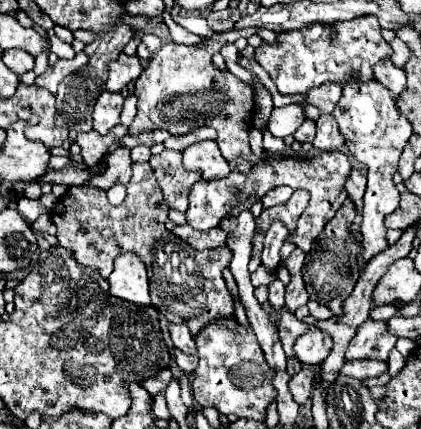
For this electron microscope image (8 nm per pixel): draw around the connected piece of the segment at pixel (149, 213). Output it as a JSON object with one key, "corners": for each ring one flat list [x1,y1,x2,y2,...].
{"corners":[[133,163,133,177,127,183,127,197,119,207,113,207,103,189,93,189,93,187,69,187,69,191,55,203,51,211,51,219,57,227,57,239,61,247,67,247,75,253,75,259,81,265,89,265,97,269,104,278,108,278,113,271,113,259,121,253,135,251,141,255,149,269,149,281,151,281,151,305,157,307,161,315,165,315,171,323,177,321,177,315,183,317,185,325,193,335,201,331,201,327,207,327,213,319,233,319,235,317,235,303,233,297,227,289,227,283,223,279,223,271,229,269,229,247,215,247,209,251,197,251,189,247,185,241,177,239,171,231,167,231,165,221,167,221,167,203,163,199,161,187,155,179,155,173,149,163]]}

